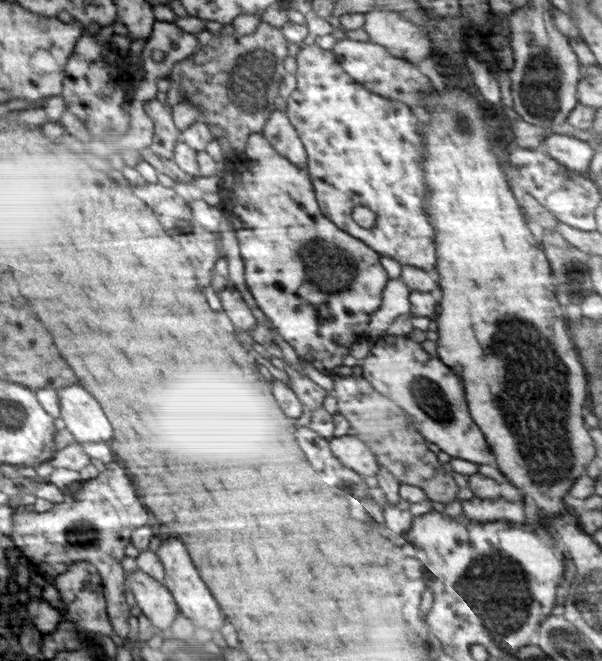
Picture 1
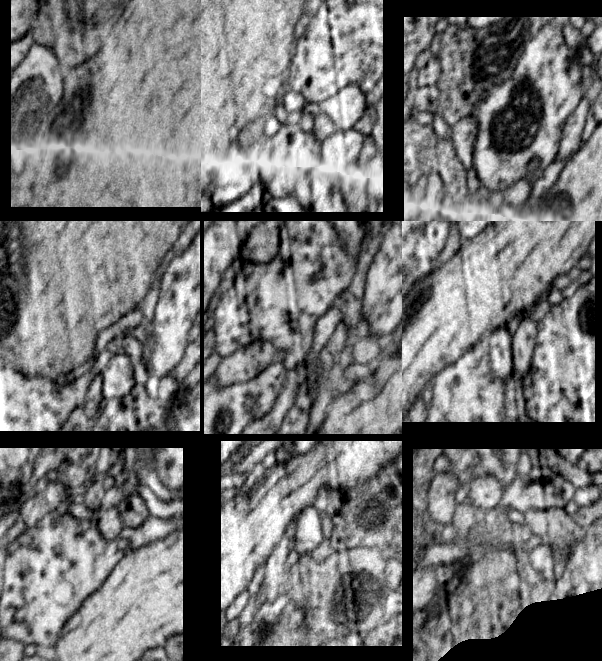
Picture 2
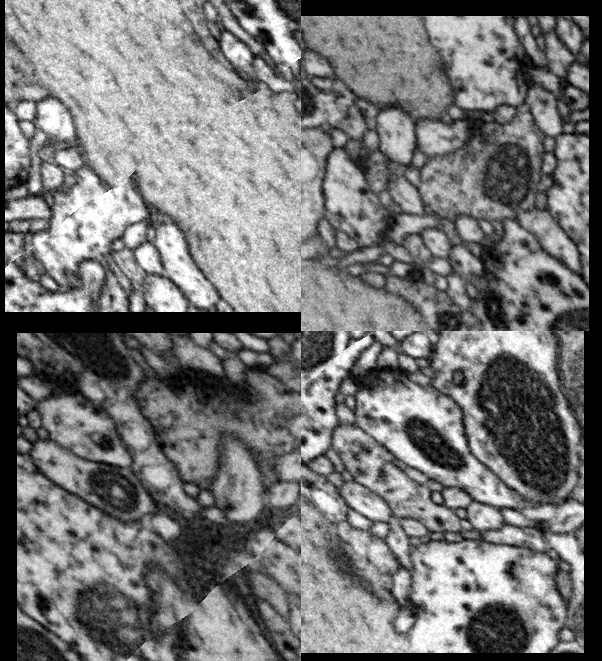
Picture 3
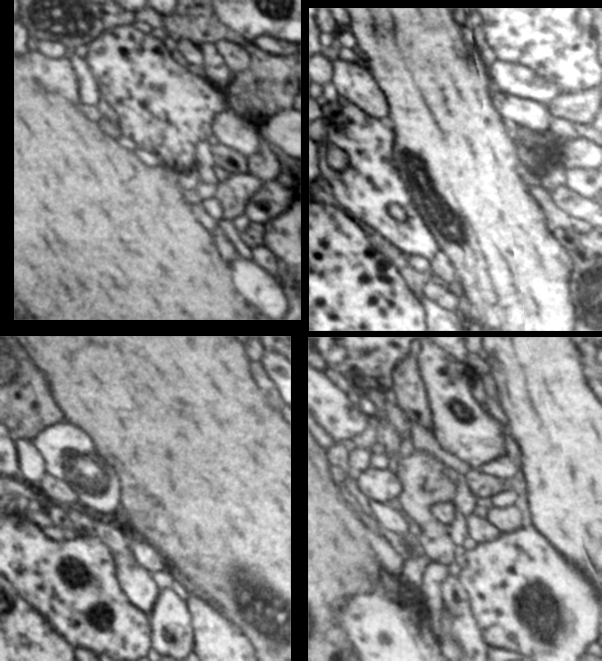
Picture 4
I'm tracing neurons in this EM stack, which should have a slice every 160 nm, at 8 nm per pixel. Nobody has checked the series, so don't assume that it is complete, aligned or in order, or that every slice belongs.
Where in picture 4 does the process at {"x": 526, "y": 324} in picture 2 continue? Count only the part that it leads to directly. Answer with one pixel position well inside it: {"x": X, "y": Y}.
{"x": 513, "y": 78}

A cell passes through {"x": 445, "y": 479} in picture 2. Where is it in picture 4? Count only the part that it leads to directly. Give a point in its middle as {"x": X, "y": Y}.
{"x": 569, "y": 202}

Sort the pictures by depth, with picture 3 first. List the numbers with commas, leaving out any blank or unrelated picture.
3, 1, 4, 2

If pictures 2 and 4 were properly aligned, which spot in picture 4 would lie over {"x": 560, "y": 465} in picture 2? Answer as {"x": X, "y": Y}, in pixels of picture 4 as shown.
{"x": 593, "y": 91}

